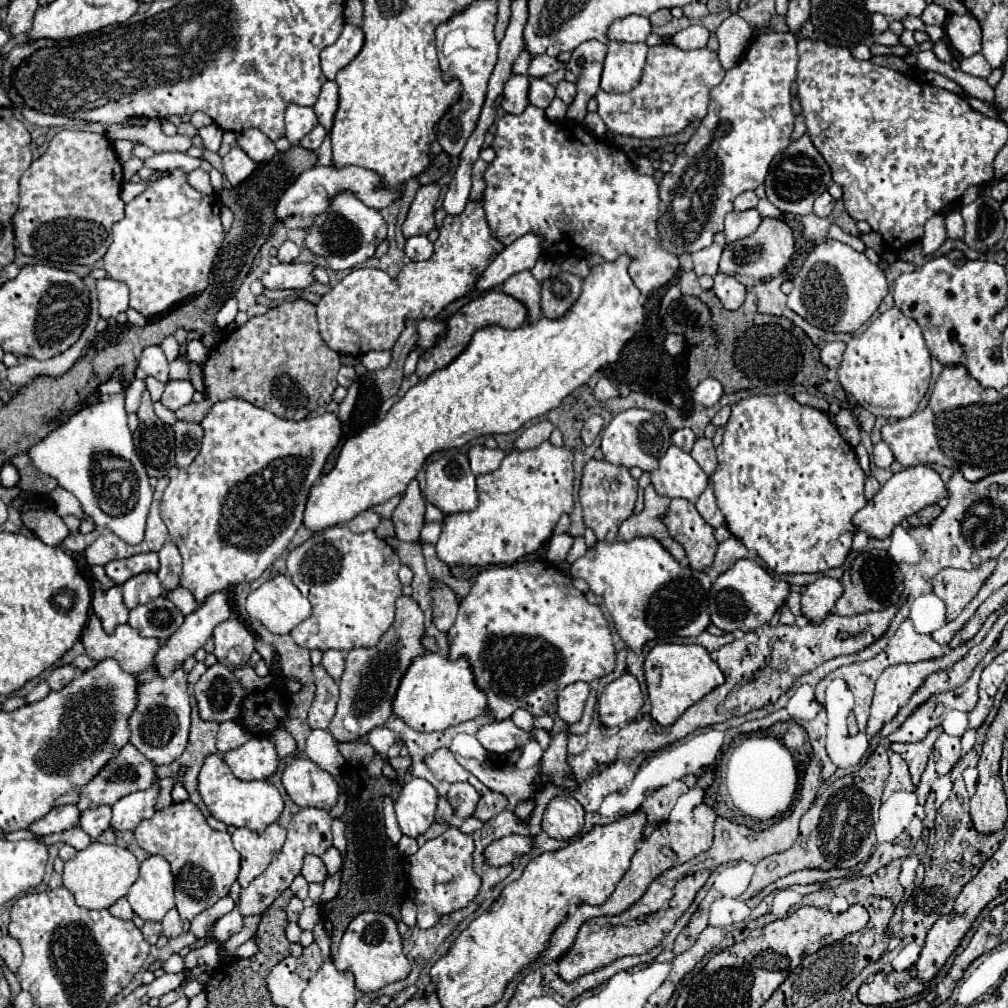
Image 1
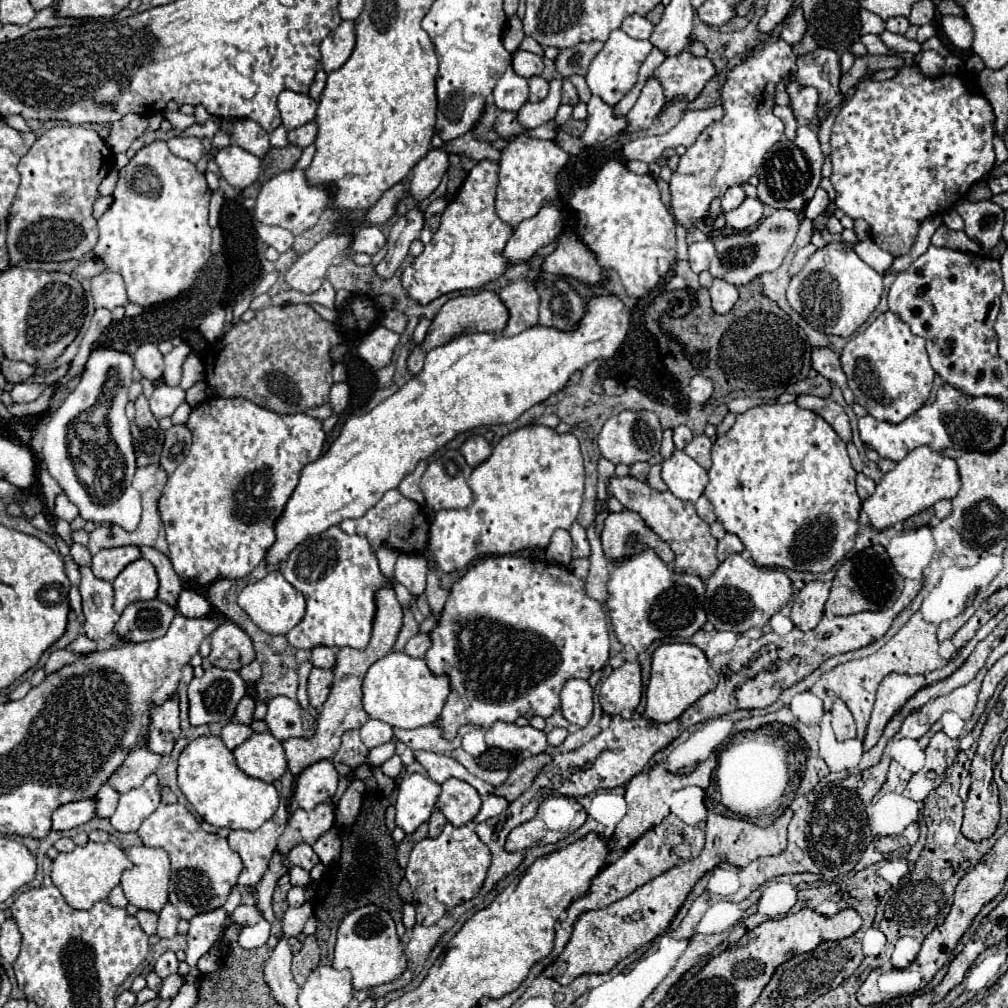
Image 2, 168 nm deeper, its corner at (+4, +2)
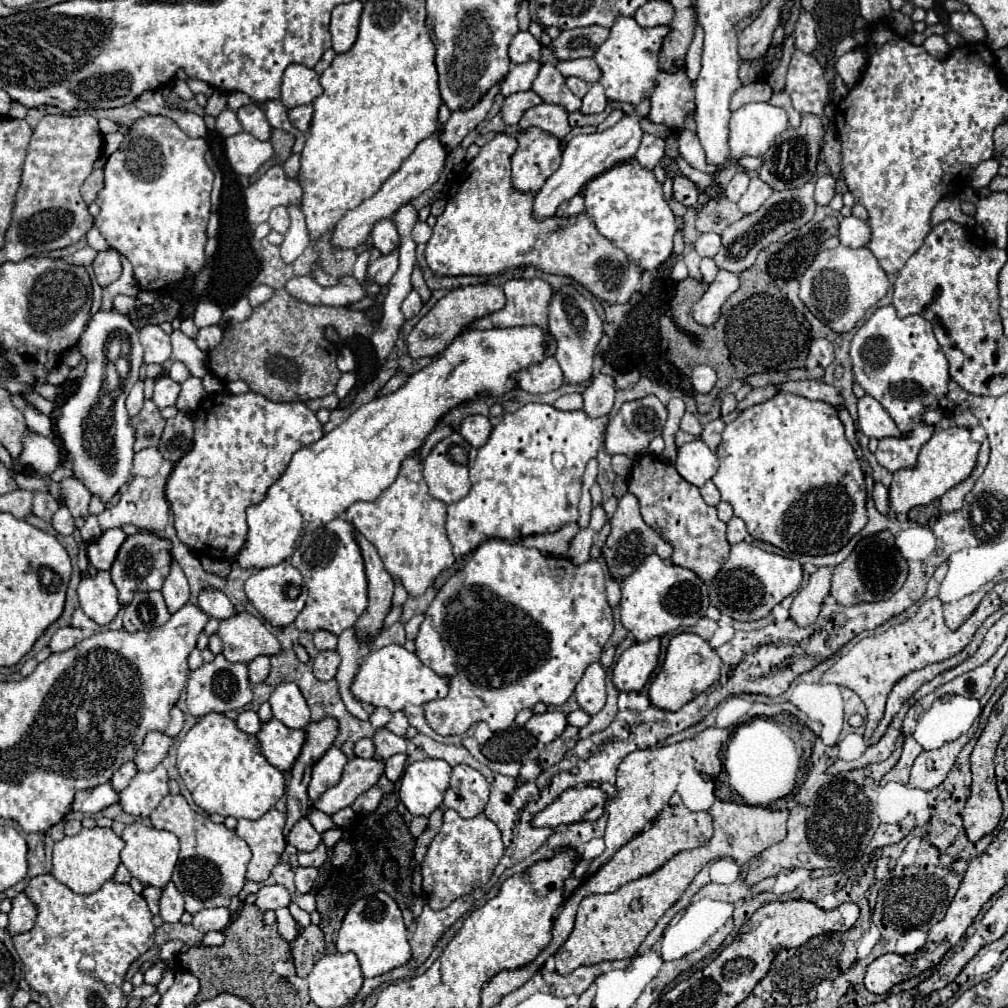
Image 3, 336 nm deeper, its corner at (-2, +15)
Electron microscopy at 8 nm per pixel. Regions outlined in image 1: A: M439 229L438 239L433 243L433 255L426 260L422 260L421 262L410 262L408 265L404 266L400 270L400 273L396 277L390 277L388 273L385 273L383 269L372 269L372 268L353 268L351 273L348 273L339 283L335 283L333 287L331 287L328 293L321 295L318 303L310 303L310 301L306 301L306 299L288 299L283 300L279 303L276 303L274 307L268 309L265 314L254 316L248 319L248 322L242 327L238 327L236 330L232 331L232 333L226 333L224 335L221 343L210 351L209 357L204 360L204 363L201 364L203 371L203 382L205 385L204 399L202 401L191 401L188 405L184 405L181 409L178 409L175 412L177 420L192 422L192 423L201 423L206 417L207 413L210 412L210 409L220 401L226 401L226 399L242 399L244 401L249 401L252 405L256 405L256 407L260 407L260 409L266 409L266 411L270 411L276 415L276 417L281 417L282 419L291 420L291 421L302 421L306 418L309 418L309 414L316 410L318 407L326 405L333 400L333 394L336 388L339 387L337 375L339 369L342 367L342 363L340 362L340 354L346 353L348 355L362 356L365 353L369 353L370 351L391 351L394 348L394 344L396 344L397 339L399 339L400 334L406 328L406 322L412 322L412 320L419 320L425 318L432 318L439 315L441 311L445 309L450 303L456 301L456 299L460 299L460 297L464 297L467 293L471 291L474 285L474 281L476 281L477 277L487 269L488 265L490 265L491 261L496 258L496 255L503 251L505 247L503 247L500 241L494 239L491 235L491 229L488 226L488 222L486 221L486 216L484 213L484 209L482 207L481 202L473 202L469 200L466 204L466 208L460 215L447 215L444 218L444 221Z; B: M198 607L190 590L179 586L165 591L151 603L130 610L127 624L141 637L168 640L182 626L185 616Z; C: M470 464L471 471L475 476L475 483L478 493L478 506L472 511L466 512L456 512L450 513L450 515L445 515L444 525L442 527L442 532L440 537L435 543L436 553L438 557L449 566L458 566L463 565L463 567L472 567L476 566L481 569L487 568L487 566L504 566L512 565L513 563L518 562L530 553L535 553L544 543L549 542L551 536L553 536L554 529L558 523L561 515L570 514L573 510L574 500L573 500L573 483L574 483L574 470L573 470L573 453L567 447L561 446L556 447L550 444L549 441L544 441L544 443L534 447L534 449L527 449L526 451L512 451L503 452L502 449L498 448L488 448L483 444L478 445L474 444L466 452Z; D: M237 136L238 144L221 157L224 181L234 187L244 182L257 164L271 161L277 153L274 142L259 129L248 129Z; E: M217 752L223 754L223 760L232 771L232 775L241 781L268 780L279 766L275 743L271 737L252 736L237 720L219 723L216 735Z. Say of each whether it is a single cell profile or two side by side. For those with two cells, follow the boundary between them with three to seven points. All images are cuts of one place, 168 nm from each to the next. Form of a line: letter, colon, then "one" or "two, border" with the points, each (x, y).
A: two, border (315, 304), (319, 335), (330, 348), (339, 354)
B: two, border (162, 596), (165, 596), (185, 615)
C: two, border (507, 454), (494, 470), (475, 476)
D: two, border (237, 146), (247, 154), (256, 164)
E: two, border (253, 736), (236, 748), (222, 753)

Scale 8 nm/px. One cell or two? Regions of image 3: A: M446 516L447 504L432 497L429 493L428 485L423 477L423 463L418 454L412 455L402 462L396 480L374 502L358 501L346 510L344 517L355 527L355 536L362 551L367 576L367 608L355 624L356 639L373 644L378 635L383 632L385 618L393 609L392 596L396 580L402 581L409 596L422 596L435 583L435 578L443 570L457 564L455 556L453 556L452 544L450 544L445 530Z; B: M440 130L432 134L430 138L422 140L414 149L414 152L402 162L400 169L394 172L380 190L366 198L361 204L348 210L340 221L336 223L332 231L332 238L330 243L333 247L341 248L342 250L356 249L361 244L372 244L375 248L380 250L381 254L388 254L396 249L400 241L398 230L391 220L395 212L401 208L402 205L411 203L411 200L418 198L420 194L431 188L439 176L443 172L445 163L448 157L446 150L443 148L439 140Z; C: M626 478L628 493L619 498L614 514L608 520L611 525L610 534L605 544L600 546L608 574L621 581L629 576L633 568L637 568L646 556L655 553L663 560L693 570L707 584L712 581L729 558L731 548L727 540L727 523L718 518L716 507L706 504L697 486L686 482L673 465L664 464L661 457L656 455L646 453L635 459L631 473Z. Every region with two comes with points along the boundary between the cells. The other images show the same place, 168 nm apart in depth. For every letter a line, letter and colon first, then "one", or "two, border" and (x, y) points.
A: two, border (355, 531), (361, 533), (373, 545), (383, 567), (394, 581)
B: two, border (390, 219), (382, 218), (371, 228), (368, 238), (370, 243)
C: two, border (628, 493), (631, 493), (637, 500), (642, 518), (671, 545), (672, 553), (670, 560)

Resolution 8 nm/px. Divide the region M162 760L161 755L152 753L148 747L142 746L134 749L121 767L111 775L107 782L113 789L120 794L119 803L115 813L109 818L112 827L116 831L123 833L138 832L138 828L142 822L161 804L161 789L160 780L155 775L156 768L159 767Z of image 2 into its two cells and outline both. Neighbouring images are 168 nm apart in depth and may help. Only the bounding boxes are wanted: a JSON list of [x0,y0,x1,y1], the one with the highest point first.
[[107,746,162,794],[109,774,161,833]]

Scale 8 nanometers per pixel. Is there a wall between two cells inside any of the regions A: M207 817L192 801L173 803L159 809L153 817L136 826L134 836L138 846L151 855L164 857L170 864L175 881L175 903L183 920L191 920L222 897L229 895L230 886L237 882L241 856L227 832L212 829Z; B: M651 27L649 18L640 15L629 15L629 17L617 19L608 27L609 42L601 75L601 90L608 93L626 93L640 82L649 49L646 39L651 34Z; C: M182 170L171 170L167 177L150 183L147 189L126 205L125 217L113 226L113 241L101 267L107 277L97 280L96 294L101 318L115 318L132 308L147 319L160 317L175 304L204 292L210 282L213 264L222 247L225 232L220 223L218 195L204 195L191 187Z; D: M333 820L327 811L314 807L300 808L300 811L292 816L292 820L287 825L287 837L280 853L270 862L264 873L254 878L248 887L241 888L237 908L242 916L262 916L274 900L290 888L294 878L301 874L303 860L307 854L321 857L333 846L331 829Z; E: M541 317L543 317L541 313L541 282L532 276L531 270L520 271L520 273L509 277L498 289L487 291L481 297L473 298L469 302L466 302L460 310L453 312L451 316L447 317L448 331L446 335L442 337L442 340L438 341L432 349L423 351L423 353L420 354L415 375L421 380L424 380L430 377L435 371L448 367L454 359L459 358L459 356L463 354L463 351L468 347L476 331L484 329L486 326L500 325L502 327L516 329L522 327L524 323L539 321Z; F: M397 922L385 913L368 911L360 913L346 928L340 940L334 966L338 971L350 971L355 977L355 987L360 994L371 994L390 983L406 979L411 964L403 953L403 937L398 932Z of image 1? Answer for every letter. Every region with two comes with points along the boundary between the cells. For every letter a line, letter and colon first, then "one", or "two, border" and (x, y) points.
A: one
B: two, border (609, 41), (627, 42), (645, 42)
C: two, border (107, 277), (120, 280), (127, 286), (129, 307)
D: one
E: two, border (499, 287), (502, 291), (517, 298), (525, 306), (528, 321)
F: one

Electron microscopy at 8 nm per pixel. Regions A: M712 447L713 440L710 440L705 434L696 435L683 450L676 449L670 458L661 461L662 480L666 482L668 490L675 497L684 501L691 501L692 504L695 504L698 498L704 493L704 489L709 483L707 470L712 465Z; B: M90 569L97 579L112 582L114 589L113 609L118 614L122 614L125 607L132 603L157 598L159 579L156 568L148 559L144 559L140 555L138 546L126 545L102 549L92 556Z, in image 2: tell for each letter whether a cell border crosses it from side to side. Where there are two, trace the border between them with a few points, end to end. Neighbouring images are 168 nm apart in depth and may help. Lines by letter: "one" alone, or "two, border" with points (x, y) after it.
A: two, border (683, 449), (695, 460), (707, 469)
B: two, border (141, 556), (132, 560), (112, 582)

